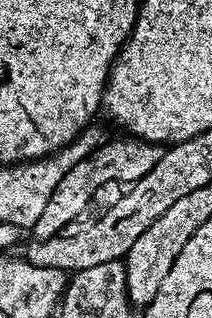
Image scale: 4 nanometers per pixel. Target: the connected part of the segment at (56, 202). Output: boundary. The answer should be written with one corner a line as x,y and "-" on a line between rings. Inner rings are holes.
126,138
130,140
111,139
110,143
98,148
91,156
86,156
64,178
60,178
60,186
52,190
52,198
48,198
48,206
40,214
40,219
34,223
33,235
39,240
47,240
53,236
65,233
71,227
70,224
90,204
90,199
101,190
105,184
113,180
126,180
133,182
144,178
156,162
160,162
163,149
156,144
147,144
146,141
137,138

